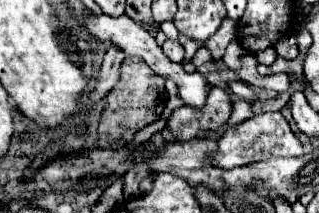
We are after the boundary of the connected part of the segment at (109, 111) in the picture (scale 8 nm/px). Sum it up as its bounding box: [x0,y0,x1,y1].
[98,57,168,143]

